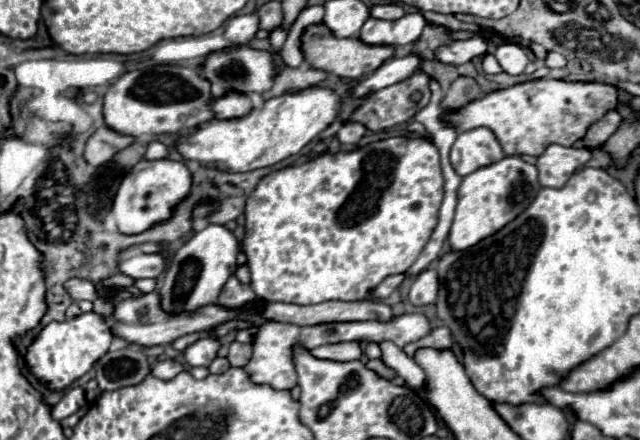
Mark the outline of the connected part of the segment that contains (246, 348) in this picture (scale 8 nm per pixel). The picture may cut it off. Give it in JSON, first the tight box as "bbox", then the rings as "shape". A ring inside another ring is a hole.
{"bbox":[227,340,253,366],"shape":[[[235,340],[235,342],[229,346],[227,360],[231,362],[231,366],[245,366],[245,364],[249,362],[249,358],[251,358],[251,352],[253,352],[251,344],[241,344],[241,342]]]}

